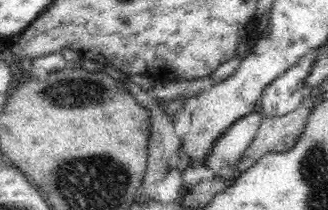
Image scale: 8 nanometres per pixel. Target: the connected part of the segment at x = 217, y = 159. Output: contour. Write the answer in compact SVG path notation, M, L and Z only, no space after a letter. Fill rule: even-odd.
M259 110L243 115L238 118L217 140L214 140L212 149L207 158L201 163L203 168L211 170L213 176L219 176L226 180L227 185L231 185L238 177L237 162L243 156L259 125L263 114Z

